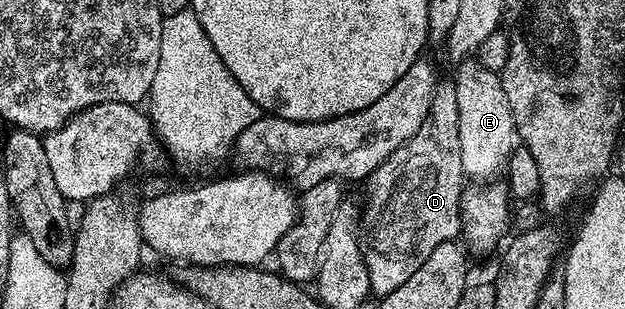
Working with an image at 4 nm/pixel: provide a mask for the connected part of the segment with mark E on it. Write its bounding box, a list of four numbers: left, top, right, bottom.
[452,58,516,182]

